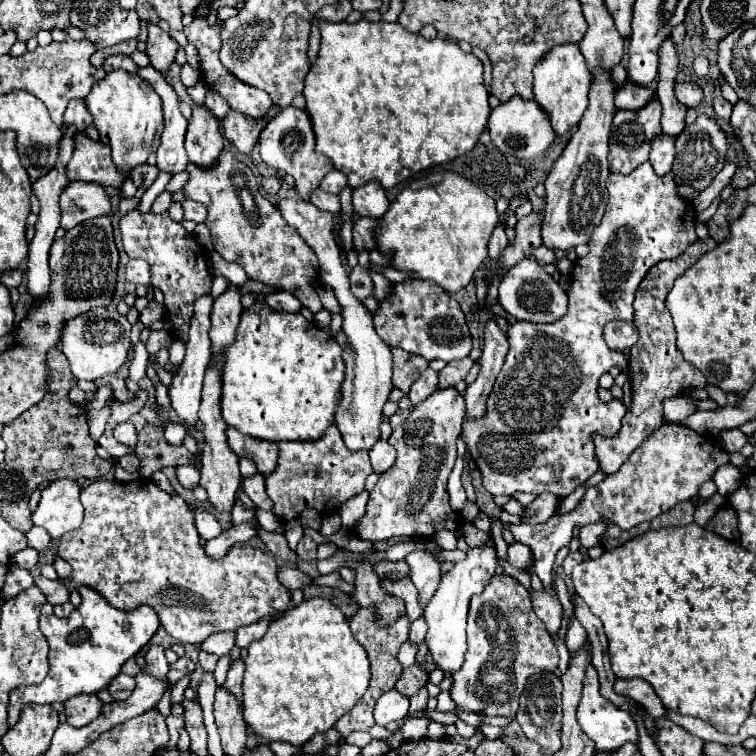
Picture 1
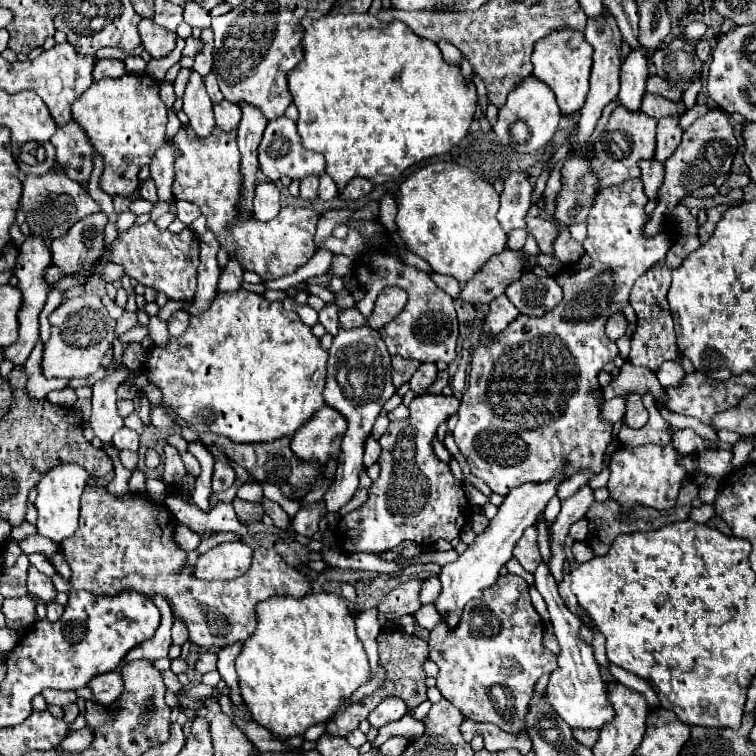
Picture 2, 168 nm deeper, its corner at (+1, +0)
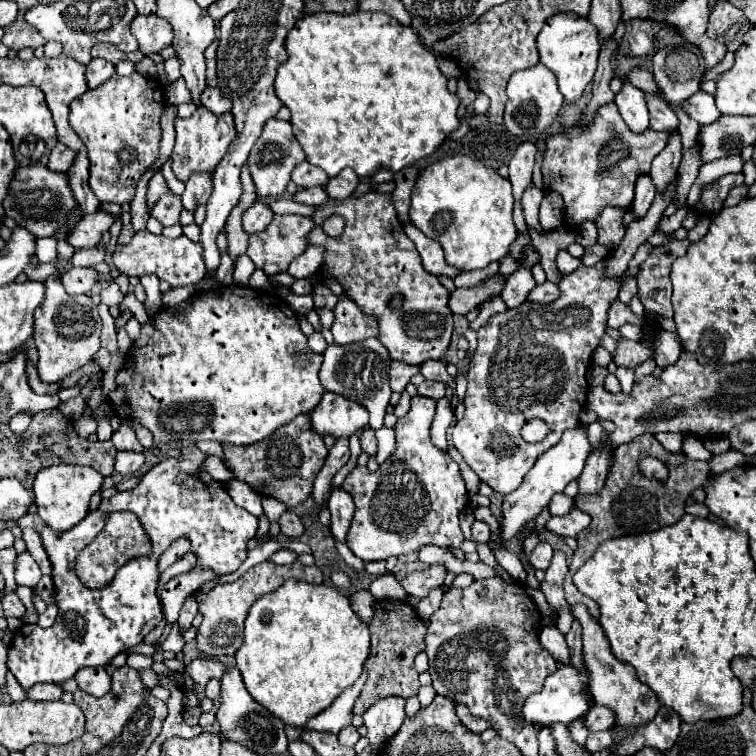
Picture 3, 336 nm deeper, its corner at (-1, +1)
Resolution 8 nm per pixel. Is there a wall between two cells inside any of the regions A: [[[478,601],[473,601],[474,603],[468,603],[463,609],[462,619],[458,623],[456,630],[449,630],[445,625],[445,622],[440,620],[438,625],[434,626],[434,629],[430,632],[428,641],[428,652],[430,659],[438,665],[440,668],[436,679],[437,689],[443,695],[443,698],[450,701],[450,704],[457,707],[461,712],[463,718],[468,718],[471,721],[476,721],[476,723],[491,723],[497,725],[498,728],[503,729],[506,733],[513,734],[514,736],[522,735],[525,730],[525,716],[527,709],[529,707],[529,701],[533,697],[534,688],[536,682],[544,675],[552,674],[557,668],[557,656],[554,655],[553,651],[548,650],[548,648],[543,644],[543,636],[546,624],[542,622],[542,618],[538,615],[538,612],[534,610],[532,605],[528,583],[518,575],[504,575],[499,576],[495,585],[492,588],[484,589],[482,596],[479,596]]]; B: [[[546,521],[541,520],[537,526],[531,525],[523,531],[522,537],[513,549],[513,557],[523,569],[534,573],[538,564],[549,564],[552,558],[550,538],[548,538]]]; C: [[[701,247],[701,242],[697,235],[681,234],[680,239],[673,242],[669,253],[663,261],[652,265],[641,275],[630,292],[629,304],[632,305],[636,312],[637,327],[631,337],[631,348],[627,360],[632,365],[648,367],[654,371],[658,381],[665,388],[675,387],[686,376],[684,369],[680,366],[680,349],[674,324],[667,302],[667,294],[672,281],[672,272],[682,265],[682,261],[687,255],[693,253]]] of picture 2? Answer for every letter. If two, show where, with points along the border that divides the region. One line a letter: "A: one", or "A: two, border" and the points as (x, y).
A: one
B: two, border (537, 526), (536, 541), (542, 562)
C: two, border (679, 364), (674, 360), (665, 360), (655, 373)

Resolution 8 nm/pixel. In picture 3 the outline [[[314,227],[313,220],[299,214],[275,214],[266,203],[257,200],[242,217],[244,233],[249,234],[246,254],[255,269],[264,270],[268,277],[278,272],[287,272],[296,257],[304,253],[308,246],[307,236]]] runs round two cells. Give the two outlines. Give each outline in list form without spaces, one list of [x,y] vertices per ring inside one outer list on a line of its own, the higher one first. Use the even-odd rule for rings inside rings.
[[[257,200],[250,206],[242,217],[242,228],[244,233],[254,235],[262,232],[272,223],[275,213],[270,210],[266,203]]]
[[[275,214],[266,229],[260,233],[249,235],[246,254],[255,265],[255,269],[264,270],[268,277],[278,272],[287,272],[288,266],[296,257],[304,253],[308,246],[307,236],[314,227],[313,220],[299,214]]]

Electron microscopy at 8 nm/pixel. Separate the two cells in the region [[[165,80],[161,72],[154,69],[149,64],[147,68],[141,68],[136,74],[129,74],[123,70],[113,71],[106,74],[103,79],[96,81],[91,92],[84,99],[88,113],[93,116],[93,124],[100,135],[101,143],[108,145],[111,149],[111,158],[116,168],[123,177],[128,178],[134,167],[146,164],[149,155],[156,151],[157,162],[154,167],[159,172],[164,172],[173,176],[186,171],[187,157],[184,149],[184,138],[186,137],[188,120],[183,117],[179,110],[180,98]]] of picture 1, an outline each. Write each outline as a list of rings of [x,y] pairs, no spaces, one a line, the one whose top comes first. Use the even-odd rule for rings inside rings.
[[[149,64],[147,68],[141,68],[137,71],[144,81],[152,85],[152,89],[159,94],[162,99],[163,111],[163,132],[160,133],[160,142],[156,146],[157,162],[154,167],[159,172],[164,172],[173,176],[186,171],[187,157],[184,149],[184,138],[186,137],[188,120],[183,117],[179,110],[180,98],[165,80],[161,72],[154,69]]]
[[[118,70],[96,81],[84,103],[93,116],[92,123],[99,132],[101,143],[111,149],[111,158],[119,173],[130,177],[133,168],[146,164],[147,157],[159,145],[164,128],[161,97],[139,75]]]

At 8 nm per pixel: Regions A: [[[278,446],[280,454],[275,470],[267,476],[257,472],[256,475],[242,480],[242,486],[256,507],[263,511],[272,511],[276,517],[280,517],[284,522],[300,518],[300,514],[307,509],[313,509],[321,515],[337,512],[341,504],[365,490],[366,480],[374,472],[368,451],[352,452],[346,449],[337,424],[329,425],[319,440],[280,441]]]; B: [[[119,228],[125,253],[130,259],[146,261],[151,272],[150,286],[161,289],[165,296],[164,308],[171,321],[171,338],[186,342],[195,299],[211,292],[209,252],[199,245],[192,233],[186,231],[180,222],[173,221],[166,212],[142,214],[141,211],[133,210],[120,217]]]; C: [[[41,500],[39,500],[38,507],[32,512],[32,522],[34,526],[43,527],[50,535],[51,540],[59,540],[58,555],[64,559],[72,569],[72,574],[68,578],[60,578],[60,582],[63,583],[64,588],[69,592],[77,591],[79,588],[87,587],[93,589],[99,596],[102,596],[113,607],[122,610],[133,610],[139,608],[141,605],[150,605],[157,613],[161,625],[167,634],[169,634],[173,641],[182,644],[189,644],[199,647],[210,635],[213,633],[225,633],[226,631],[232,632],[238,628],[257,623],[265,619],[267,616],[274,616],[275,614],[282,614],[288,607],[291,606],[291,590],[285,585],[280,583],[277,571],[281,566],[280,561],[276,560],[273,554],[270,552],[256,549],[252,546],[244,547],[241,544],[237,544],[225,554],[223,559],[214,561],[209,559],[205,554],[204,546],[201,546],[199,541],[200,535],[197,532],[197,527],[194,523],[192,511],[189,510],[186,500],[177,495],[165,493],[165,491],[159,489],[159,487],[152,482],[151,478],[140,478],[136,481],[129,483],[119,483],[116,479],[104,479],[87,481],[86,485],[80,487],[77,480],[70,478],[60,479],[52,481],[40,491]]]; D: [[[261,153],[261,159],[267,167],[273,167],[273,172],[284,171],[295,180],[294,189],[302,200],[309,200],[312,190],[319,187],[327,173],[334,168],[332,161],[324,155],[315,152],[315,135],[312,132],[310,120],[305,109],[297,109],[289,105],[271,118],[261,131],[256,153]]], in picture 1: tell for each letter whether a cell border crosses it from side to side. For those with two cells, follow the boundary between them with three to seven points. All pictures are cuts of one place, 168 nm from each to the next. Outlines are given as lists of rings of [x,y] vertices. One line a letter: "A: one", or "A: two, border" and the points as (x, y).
A: two, border (266, 476), (264, 478), (265, 490), (272, 502), (272, 511)
B: one
C: two, border (82, 487), (79, 492), (83, 507), (80, 525), (65, 532), (58, 539)
D: one

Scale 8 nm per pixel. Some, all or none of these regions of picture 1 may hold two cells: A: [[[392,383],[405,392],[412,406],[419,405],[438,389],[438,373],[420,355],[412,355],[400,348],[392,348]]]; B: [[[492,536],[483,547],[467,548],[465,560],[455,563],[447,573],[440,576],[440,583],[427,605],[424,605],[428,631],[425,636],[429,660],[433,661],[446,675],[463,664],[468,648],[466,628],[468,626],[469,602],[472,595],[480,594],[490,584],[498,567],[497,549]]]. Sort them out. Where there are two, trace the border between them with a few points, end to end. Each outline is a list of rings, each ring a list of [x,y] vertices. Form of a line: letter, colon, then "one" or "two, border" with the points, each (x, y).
A: two, border (428, 367), (416, 377), (406, 394)
B: one

